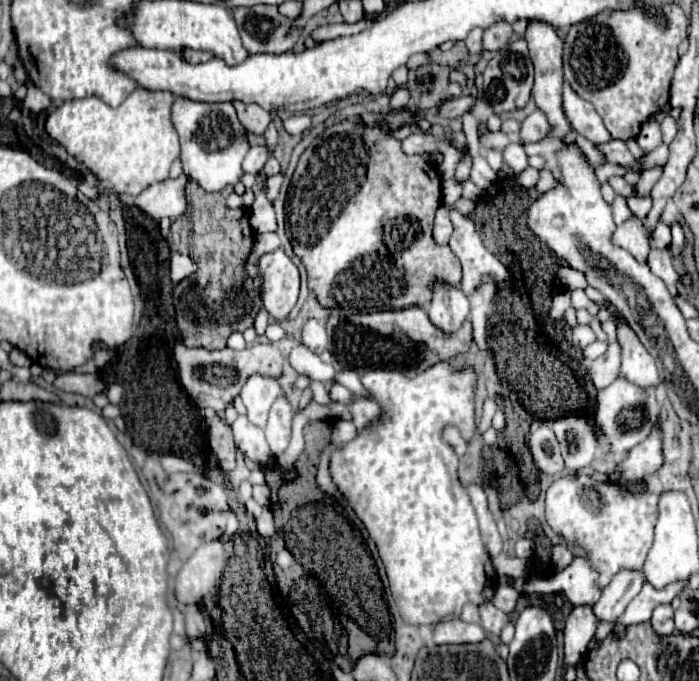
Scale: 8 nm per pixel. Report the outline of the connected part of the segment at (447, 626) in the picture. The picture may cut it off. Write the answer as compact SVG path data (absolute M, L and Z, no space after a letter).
M446 620L436 624L434 642L436 644L464 644L464 642L482 642L486 632L480 624L466 624L462 620Z

